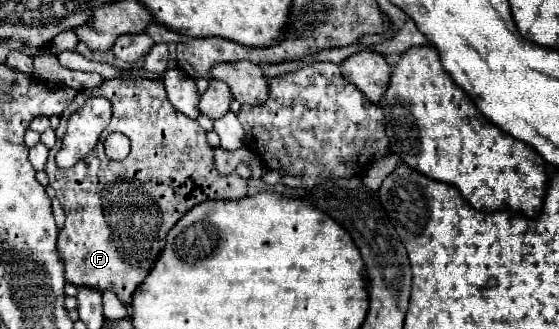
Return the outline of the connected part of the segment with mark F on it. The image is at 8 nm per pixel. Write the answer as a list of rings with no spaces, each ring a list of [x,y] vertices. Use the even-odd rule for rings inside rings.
[[[126,77],[108,79],[96,89],[80,91],[64,109],[60,121],[62,123],[56,129],[56,145],[50,149],[44,171],[66,211],[66,225],[60,229],[58,249],[66,265],[66,281],[76,287],[98,291],[110,289],[124,305],[130,305],[136,287],[146,279],[164,249],[168,231],[182,215],[208,197],[246,197],[246,181],[238,177],[238,173],[218,173],[214,165],[214,149],[206,141],[206,131],[170,105],[162,81]],[[92,95],[102,95],[112,103],[112,121],[86,159],[70,169],[58,169],[54,165],[54,155],[62,145],[66,119]],[[110,131],[120,131],[132,143],[130,155],[122,161],[112,161],[104,153],[104,141]]]

